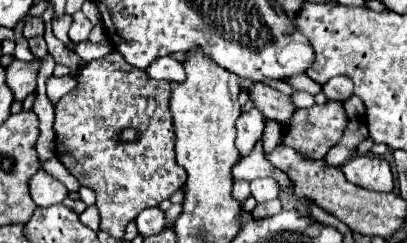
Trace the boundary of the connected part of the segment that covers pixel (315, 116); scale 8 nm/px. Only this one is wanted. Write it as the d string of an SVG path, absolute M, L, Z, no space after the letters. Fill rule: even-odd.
M326 102L324 106L298 108L290 126L284 126L282 144L296 148L302 156L324 158L344 134L348 116L342 102Z

